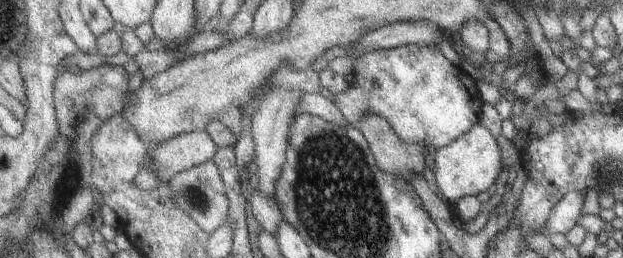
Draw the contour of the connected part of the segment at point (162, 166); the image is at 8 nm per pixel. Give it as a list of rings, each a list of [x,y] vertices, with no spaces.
[[[208,132],[180,134],[150,152],[153,161],[148,171],[156,174],[162,183],[170,183],[178,172],[213,161],[218,148]]]

